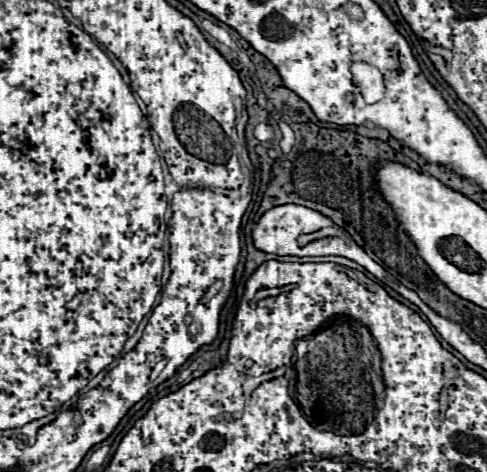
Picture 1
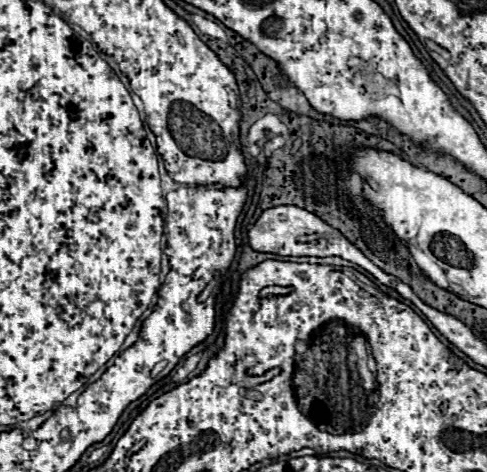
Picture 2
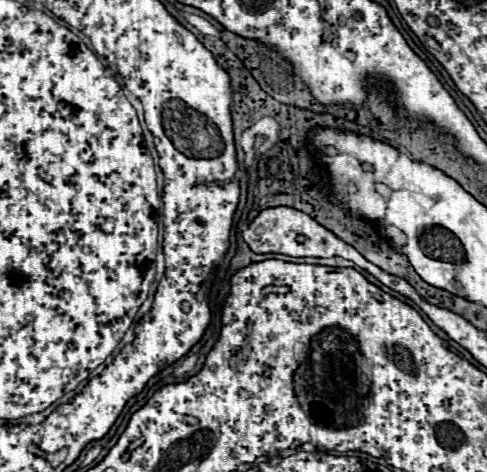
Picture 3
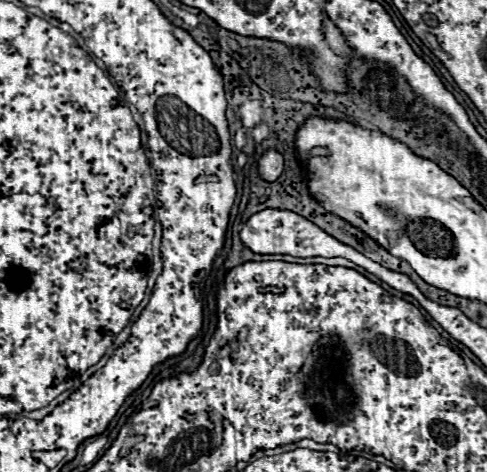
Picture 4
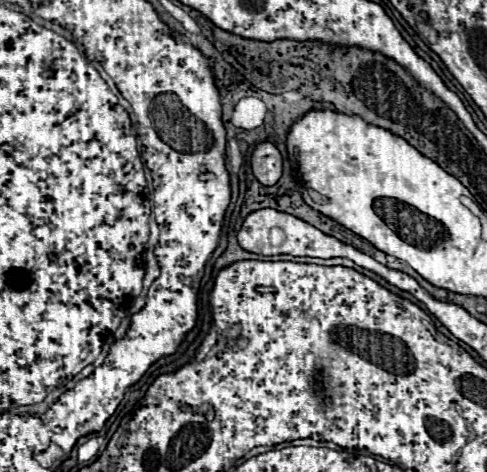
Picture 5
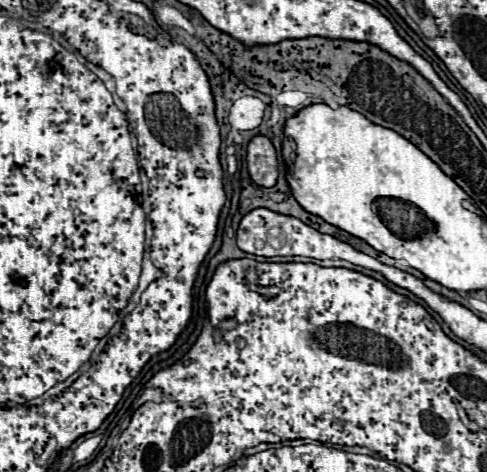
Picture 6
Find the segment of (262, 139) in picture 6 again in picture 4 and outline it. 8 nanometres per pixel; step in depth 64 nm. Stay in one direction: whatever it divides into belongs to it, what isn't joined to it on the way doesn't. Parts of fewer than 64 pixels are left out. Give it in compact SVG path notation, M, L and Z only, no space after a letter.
M266 150L258 158L258 172L260 172L260 178L266 182L278 180L282 174L282 166L284 166L284 158L276 150Z

